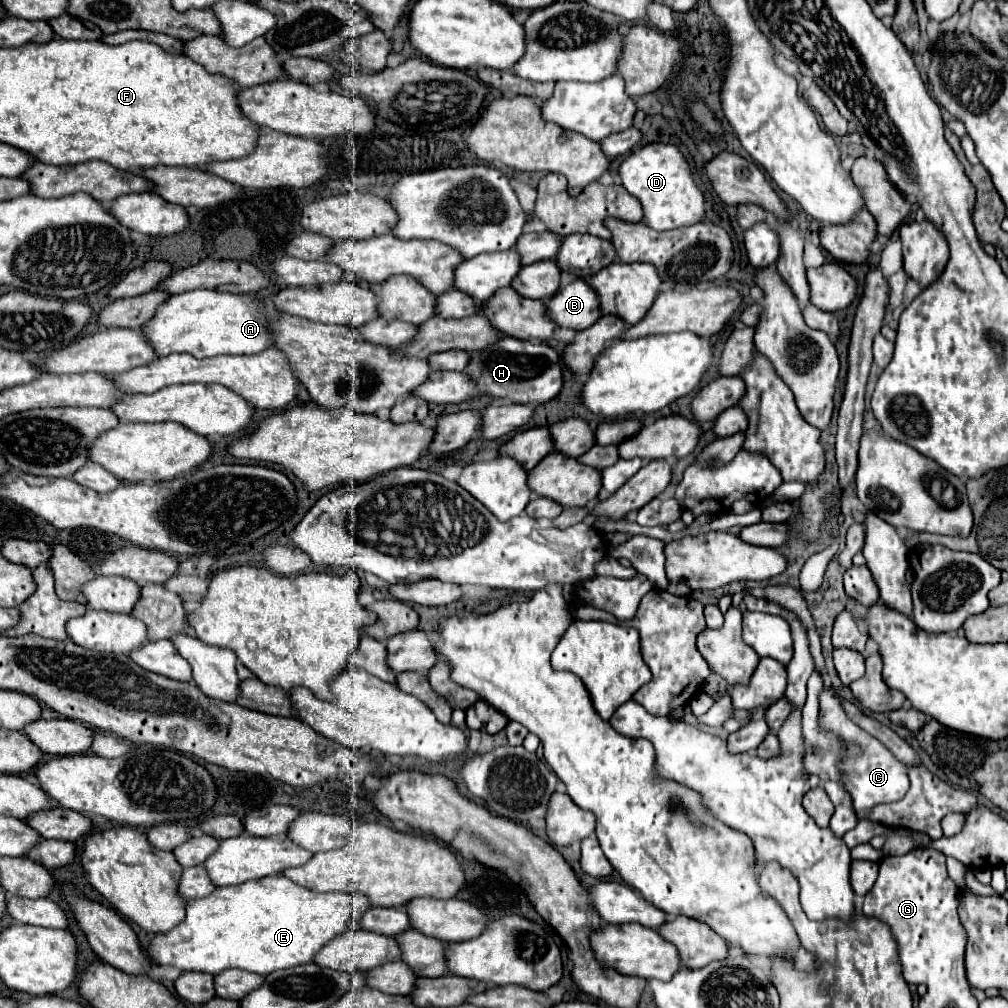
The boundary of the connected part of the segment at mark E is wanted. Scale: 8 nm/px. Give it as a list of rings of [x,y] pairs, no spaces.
[[[285,875],[263,877],[261,881],[245,881],[235,887],[215,889],[209,897],[191,899],[187,917],[175,929],[155,935],[149,945],[149,957],[157,965],[173,965],[181,971],[203,971],[217,975],[225,969],[243,969],[259,975],[269,975],[277,969],[289,969],[311,963],[315,955],[335,937],[339,937],[351,921],[371,909],[371,903],[361,893],[315,893],[305,889]]]

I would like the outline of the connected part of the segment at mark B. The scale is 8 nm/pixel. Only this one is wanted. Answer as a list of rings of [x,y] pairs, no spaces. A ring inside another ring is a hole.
[[[573,279],[563,285],[551,299],[545,301],[549,317],[565,329],[583,331],[601,317],[601,303],[595,289],[583,279]]]

